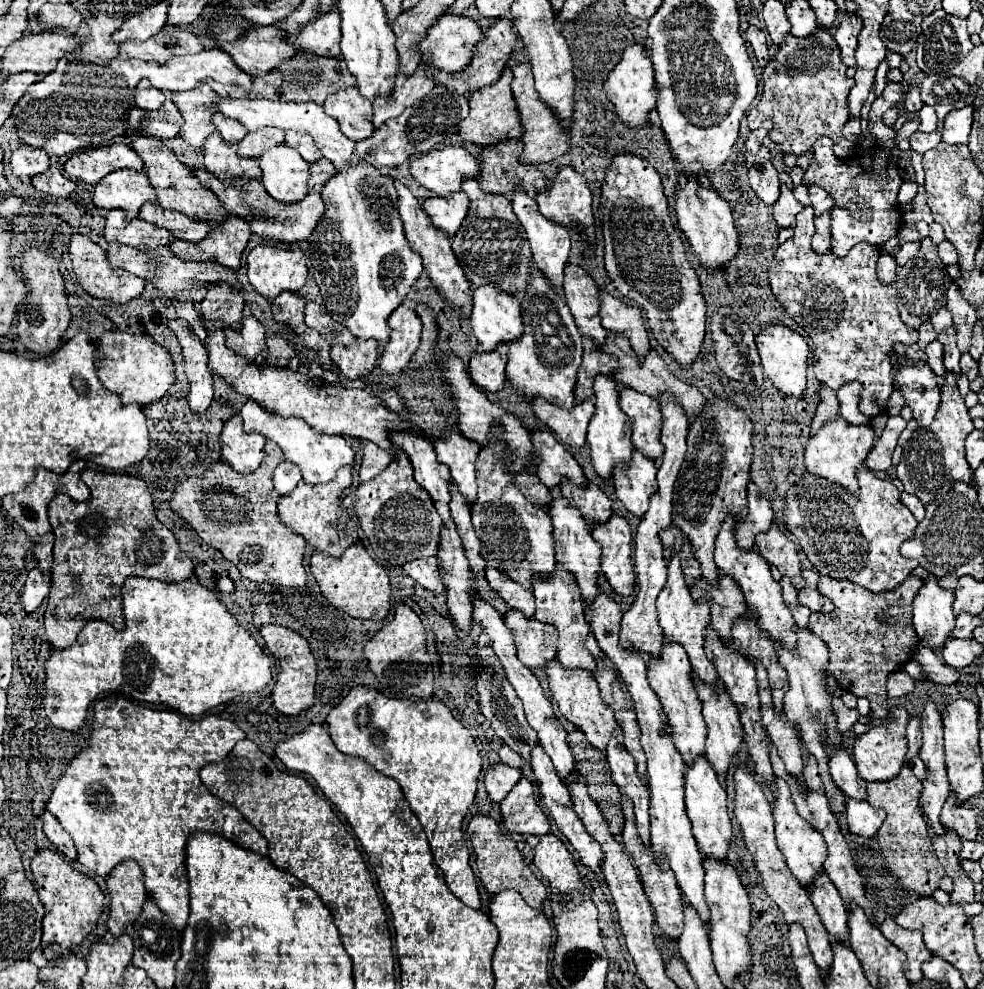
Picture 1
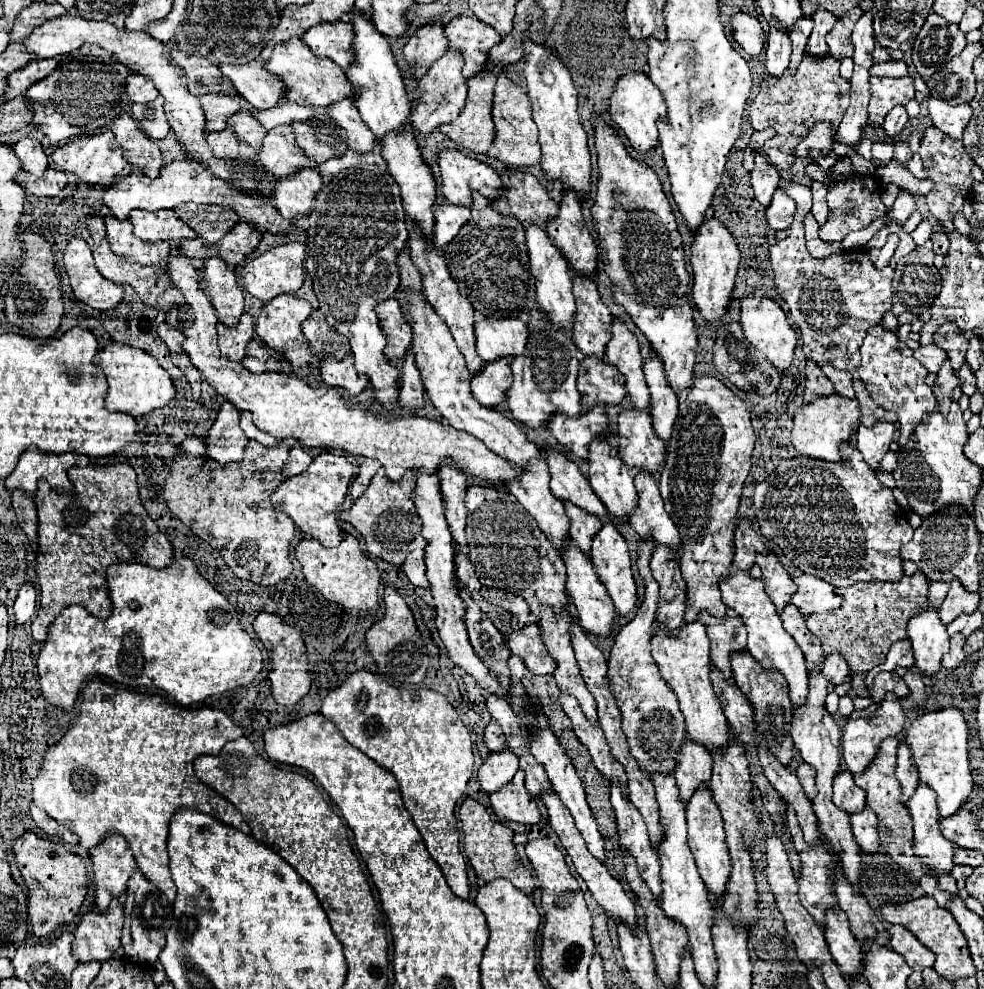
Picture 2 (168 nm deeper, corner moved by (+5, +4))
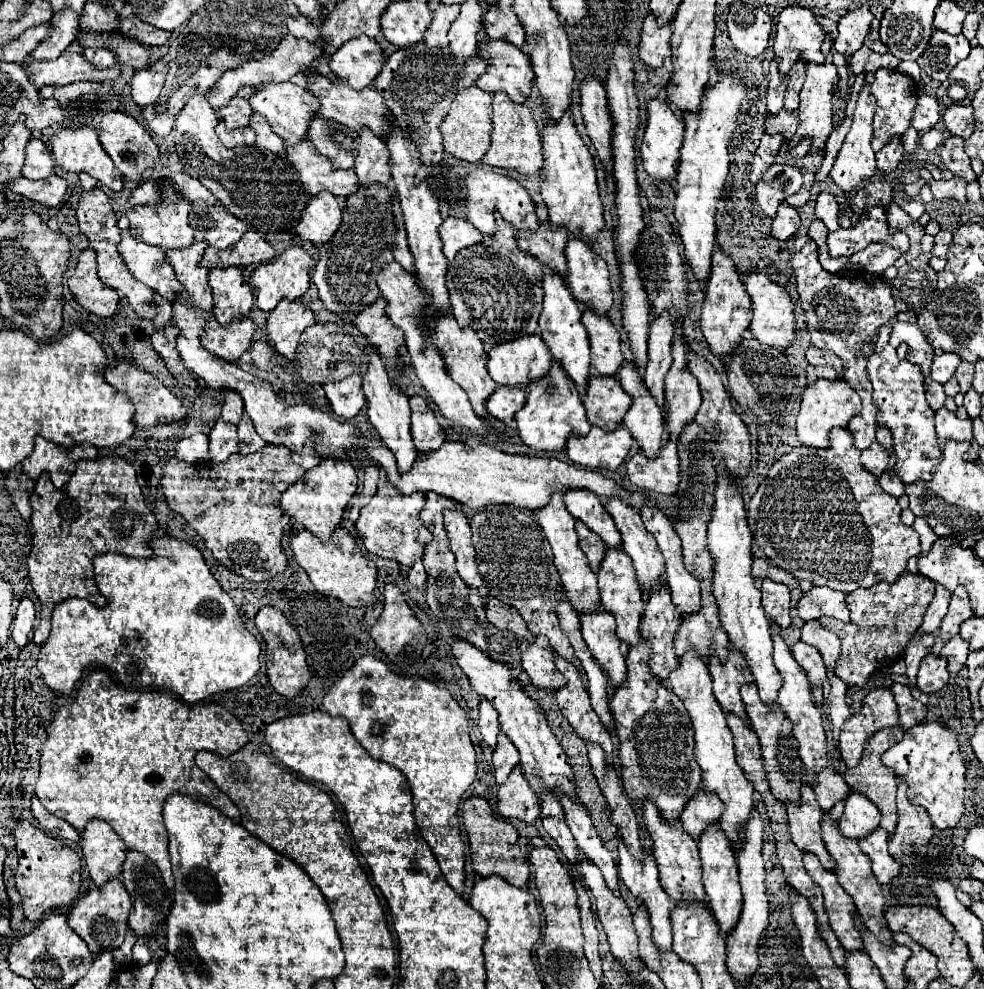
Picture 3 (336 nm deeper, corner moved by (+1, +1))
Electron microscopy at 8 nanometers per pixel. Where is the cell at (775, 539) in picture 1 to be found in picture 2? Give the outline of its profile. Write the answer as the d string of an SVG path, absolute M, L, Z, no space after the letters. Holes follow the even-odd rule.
M771 552L757 554L757 564L759 564L761 572L763 572L761 580L763 580L765 592L773 600L773 604L777 608L777 614L781 614L781 610L789 604L789 600L791 600L793 592L797 590L797 586L789 578L787 570L779 564L775 554L771 554Z

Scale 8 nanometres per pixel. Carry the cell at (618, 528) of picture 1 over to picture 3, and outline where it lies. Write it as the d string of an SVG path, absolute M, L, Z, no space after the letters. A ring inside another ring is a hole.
M607 547L605 557L599 567L599 595L601 595L601 605L609 609L615 619L617 619L617 637L629 645L639 641L639 621L643 615L643 593L641 587L637 585L637 573L635 567L631 565L629 555L623 551L623 547Z

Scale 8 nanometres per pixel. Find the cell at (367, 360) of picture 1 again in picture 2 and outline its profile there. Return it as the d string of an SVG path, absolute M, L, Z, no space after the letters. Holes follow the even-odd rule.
M351 354L347 358L343 358L343 360L335 360L333 356L325 356L319 370L321 370L321 378L323 378L323 382L327 386L343 388L347 392L347 396L357 396L367 386L367 378L359 376L355 372Z

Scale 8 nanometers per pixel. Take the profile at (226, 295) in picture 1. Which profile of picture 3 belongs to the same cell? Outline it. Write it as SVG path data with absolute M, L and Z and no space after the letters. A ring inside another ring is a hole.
M217 267L209 271L209 285L215 297L215 319L227 325L239 317L245 317L253 307L253 289L237 267Z

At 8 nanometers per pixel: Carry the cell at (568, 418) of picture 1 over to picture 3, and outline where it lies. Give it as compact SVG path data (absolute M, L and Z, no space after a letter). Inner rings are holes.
M617 425L613 431L591 427L587 435L571 435L567 439L567 455L573 463L591 469L615 471L631 449L631 433L625 425Z

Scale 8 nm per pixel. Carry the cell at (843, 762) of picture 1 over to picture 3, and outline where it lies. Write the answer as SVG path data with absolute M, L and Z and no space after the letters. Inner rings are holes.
M851 791L845 799L845 811L839 819L839 829L845 837L865 837L865 833L871 833L879 825L879 809L863 797L859 791Z

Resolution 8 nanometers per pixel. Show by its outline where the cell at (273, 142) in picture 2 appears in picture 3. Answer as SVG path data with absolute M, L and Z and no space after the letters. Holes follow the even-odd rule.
M309 139L299 143L287 143L287 159L297 169L307 193L329 191L339 197L347 197L359 189L359 179L353 169L333 169L331 161L313 149Z

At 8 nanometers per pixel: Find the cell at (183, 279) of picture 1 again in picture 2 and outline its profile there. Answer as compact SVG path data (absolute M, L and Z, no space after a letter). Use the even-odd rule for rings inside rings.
M89 212L87 214L87 230L91 234L91 250L93 250L93 256L95 256L95 266L99 270L99 274L115 284L127 284L131 286L141 302L145 306L151 306L155 310L161 310L161 312L167 312L175 306L179 306L183 302L183 296L181 292L169 282L169 276L167 276L167 268L159 270L159 268L153 268L153 266L139 266L139 264L129 264L129 262L121 262L121 258L117 254L113 254L109 250L109 244L107 244L107 238L105 238L105 226L103 226L103 218L97 214L97 212Z

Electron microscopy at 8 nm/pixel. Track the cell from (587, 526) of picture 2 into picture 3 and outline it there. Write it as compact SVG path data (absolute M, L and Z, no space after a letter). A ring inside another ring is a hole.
M577 521L577 523L575 523L575 529L577 529L577 535L579 535L579 547L581 547L583 553L587 555L589 567L597 573L599 563L601 563L601 557L603 557L603 553L605 553L605 543L603 543L601 537L597 537L597 533L593 533L583 521Z

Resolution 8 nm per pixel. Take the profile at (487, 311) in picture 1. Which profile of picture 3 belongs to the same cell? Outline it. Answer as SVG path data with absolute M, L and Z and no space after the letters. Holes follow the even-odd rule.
M535 333L535 335L523 335L513 341L493 345L489 351L489 357L487 357L487 369L489 369L489 375L493 377L493 381L499 385L517 385L519 383L525 387L531 379L539 379L549 371L551 359L553 357L545 345L545 341L541 339L541 335Z

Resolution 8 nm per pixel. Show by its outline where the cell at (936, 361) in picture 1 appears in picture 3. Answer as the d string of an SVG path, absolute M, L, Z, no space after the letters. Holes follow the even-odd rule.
M941 353L931 363L931 377L937 383L947 383L953 377L959 363L961 363L961 357L957 357L957 353Z

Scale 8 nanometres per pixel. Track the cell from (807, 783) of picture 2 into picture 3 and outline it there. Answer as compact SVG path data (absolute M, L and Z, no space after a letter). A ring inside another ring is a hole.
M833 767L821 769L811 787L813 787L815 795L817 795L817 803L825 811L829 811L839 799L845 799L849 795L849 791L851 791L849 785L843 781L843 777Z

